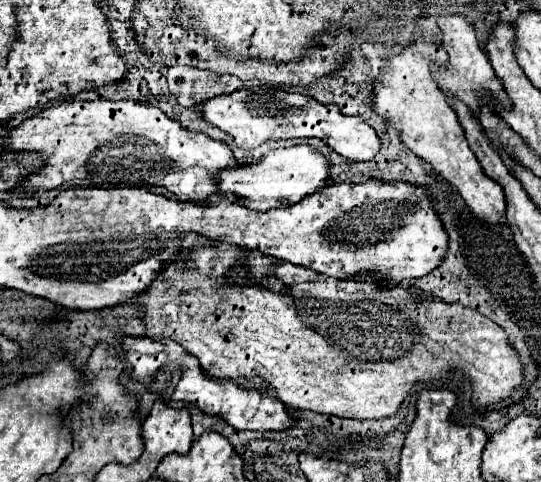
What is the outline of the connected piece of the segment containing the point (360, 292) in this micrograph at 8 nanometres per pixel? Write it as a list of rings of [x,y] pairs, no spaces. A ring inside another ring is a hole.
[[[186,234],[180,236],[182,240],[182,250],[178,252],[180,260],[176,264],[170,264],[168,268],[164,268],[156,282],[150,284],[148,290],[136,294],[132,298],[134,304],[140,304],[144,308],[144,328],[146,328],[146,336],[152,340],[162,340],[162,338],[172,338],[174,342],[178,342],[186,352],[190,352],[192,356],[196,356],[200,360],[200,366],[204,368],[206,374],[216,376],[216,378],[234,378],[234,380],[244,380],[242,384],[260,384],[260,380],[264,380],[266,384],[270,384],[272,388],[276,388],[278,398],[288,406],[288,408],[296,408],[296,410],[312,410],[318,414],[332,414],[332,416],[340,416],[340,418],[358,418],[358,420],[380,420],[380,418],[390,418],[396,416],[406,394],[410,392],[410,388],[416,382],[422,380],[434,380],[434,378],[444,378],[452,372],[462,372],[464,376],[470,378],[472,384],[472,404],[476,408],[484,408],[490,404],[496,404],[504,398],[510,398],[516,388],[524,382],[524,366],[520,362],[518,352],[514,352],[514,346],[508,340],[508,334],[490,318],[484,318],[478,312],[472,312],[472,308],[460,306],[460,304],[446,304],[442,300],[436,300],[432,296],[414,296],[410,292],[406,292],[406,288],[402,286],[378,286],[376,282],[360,282],[360,280],[336,280],[336,278],[328,278],[324,274],[318,274],[310,268],[304,266],[296,266],[296,264],[288,264],[282,260],[276,260],[272,256],[262,254],[260,250],[244,250],[240,246],[228,244],[228,242],[218,242],[218,240],[208,240],[204,236],[196,236],[196,234]],[[244,262],[246,266],[246,284],[238,284],[238,282],[230,282],[230,274],[236,268],[236,264]],[[264,278],[278,278],[284,282],[286,290],[284,292],[272,292],[266,286],[262,286]]]

